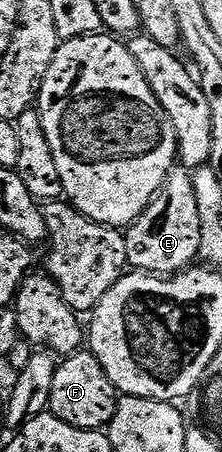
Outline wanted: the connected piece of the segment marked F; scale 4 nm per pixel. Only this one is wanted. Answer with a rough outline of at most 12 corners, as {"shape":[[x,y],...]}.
{"shape":[[80,349],[53,377],[50,414],[77,429],[106,428],[117,392]]}

